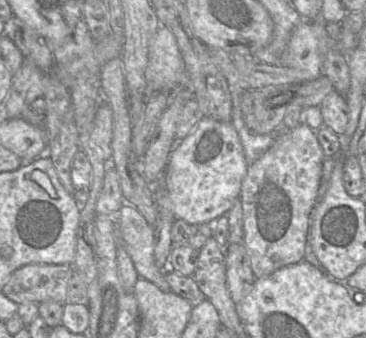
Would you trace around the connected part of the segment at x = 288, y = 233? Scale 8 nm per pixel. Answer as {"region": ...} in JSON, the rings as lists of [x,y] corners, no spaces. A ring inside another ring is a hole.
{"region":[[[301,122],[288,129],[282,127],[272,146],[252,165],[241,185],[243,210],[243,244],[250,258],[255,278],[304,260],[310,214],[318,202],[323,161],[316,130]]]}

